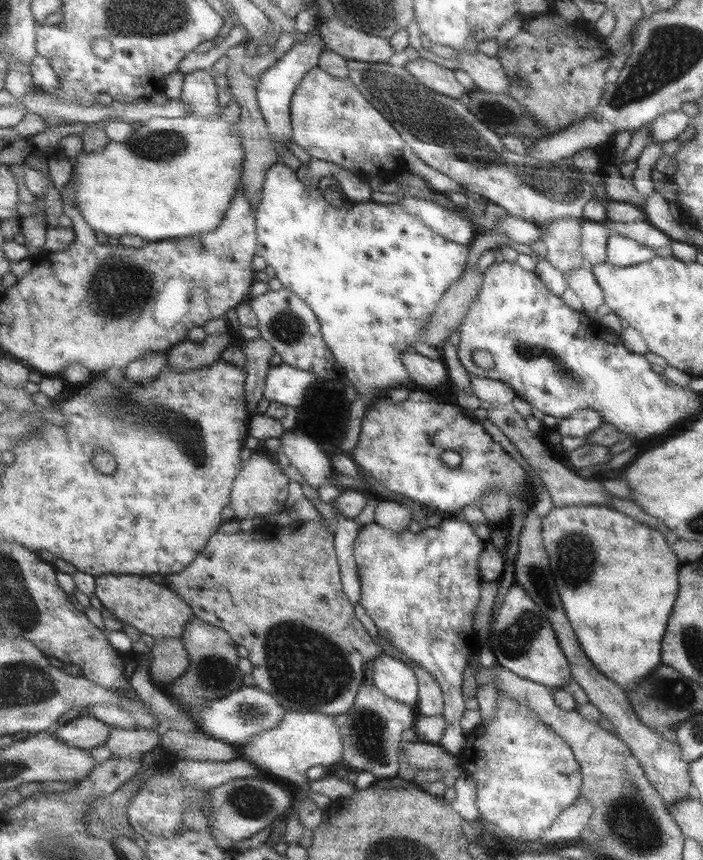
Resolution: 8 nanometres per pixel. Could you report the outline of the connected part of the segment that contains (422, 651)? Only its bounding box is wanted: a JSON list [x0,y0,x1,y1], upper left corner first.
[355,518,485,756]

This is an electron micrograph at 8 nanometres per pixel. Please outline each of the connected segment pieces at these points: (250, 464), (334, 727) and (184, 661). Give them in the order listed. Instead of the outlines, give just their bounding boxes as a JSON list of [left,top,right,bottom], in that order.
[[231,452,291,520],[241,710,346,809],[152,639,192,686]]

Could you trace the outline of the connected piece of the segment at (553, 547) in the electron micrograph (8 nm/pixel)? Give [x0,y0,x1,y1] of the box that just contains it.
[542,505,682,690]

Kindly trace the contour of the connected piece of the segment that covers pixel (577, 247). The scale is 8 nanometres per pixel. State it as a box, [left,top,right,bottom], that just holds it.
[540,218,586,277]

